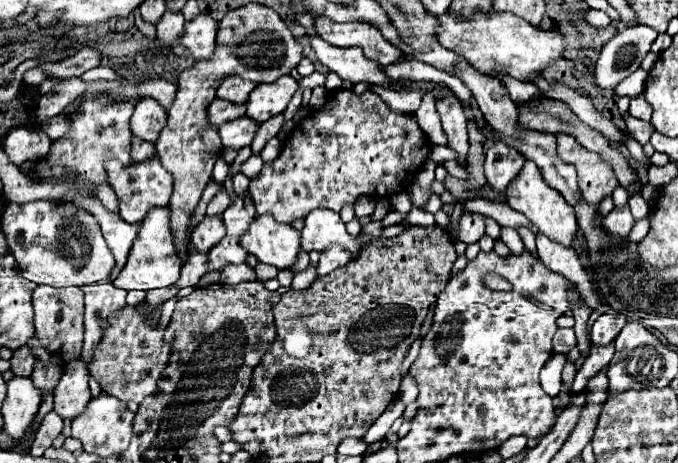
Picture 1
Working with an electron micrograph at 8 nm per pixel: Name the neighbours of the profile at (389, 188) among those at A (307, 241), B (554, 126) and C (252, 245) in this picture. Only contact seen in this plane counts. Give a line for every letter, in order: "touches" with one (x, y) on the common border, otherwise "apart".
A: touches (322, 208)
B: apart
C: touches (274, 218)

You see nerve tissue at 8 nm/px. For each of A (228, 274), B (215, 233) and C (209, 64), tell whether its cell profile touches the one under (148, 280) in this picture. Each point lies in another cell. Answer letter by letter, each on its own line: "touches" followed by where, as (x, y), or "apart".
A: apart
B: apart
C: touches (172, 236)

